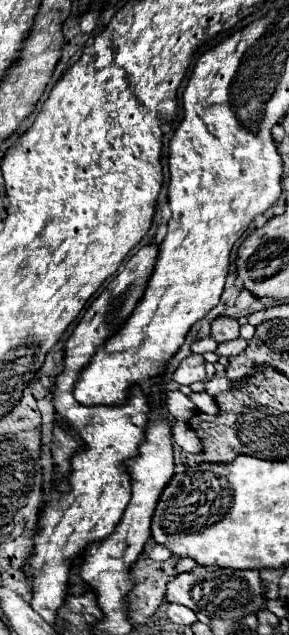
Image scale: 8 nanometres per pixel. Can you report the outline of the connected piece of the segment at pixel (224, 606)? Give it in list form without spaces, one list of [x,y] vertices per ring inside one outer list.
[[[196,566],[192,572],[178,574],[168,582],[168,602],[178,602],[194,612],[202,612],[210,618],[242,618],[250,612],[258,612],[264,606],[264,588],[258,570],[230,570],[214,566]]]

